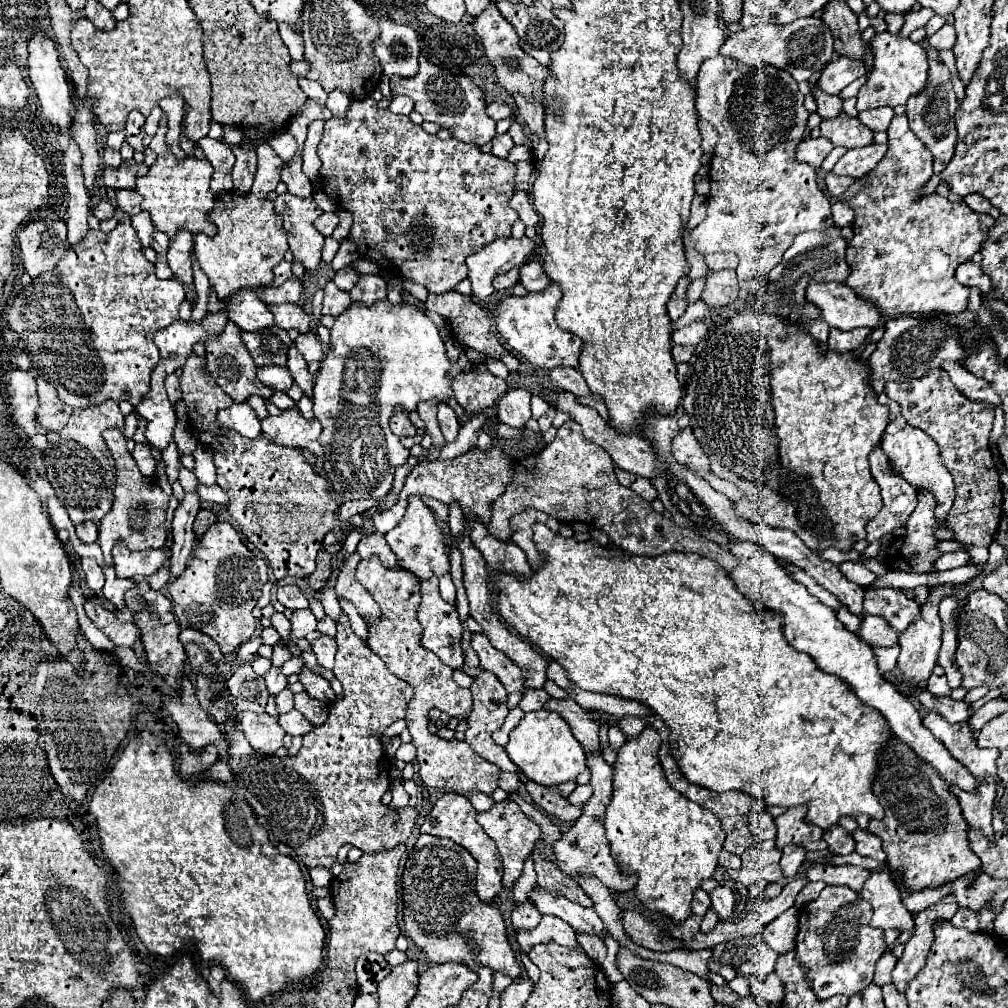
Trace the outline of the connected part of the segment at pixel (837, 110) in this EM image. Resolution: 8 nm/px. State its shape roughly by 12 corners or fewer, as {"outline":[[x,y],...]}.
{"outline":[[811,76],[817,114],[823,122],[841,114],[843,100],[817,92],[817,76]]}

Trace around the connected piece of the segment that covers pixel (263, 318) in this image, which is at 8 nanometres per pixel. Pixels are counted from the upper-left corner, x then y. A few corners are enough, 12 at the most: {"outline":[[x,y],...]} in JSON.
{"outline":[[211,290],[209,312],[229,310],[229,320],[245,332],[275,326],[273,312],[241,290],[217,302]]}

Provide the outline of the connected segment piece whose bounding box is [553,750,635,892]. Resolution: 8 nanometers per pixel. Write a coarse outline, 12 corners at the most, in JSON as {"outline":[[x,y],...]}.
{"outline":[[587,754],[593,796],[555,844],[555,866],[571,880],[597,876],[629,892],[605,838],[613,768]]}

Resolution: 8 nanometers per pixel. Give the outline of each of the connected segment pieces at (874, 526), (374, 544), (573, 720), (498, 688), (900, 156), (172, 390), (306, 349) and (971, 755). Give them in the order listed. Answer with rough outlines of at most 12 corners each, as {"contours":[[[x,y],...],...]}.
{"contours":[[[881,446],[869,464],[881,486],[883,508],[867,524],[875,558],[881,538],[905,526],[917,506],[917,492],[901,480],[885,460]],[[371,534],[357,546],[361,558],[377,556],[385,568],[401,568],[385,544],[385,536]],[[551,698],[545,710],[557,712],[573,736],[599,748],[599,726],[575,700]],[[495,674],[473,678],[467,742],[497,768],[519,772],[491,732],[507,716],[507,692]],[[895,116],[849,198],[845,280],[883,316],[961,312],[959,264],[995,224],[923,194],[929,150]],[[169,374],[165,388],[169,400],[175,404],[181,398],[179,378]],[[299,334],[295,346],[307,364],[321,360],[315,334]],[[937,712],[923,726],[977,780],[995,784],[999,750],[979,748],[969,724],[949,724]]]}

